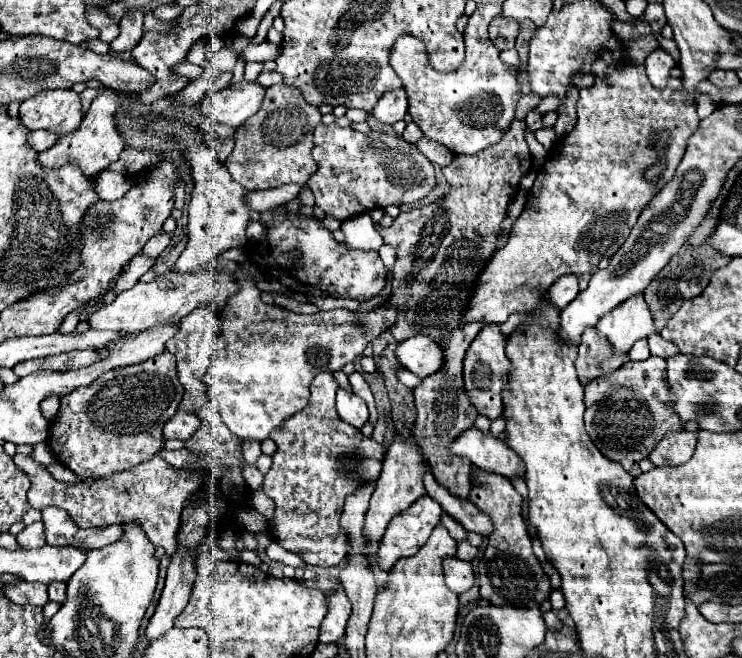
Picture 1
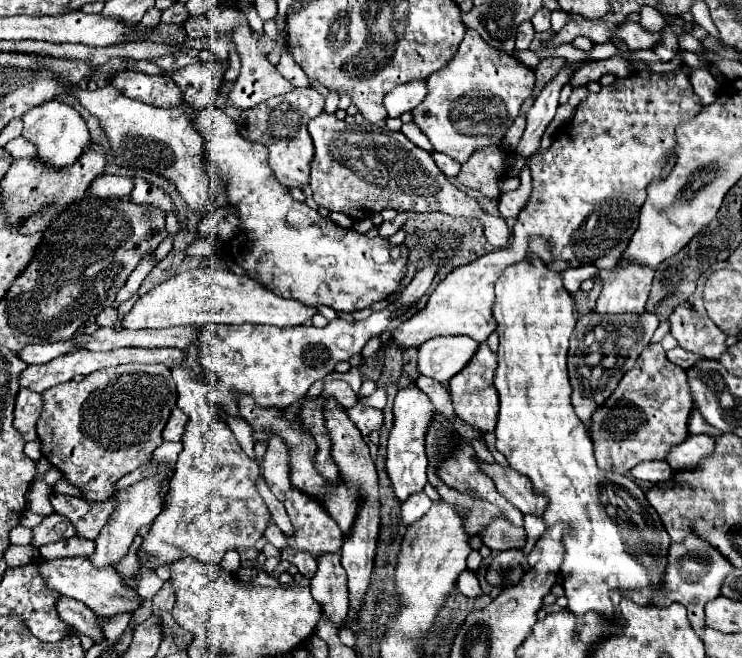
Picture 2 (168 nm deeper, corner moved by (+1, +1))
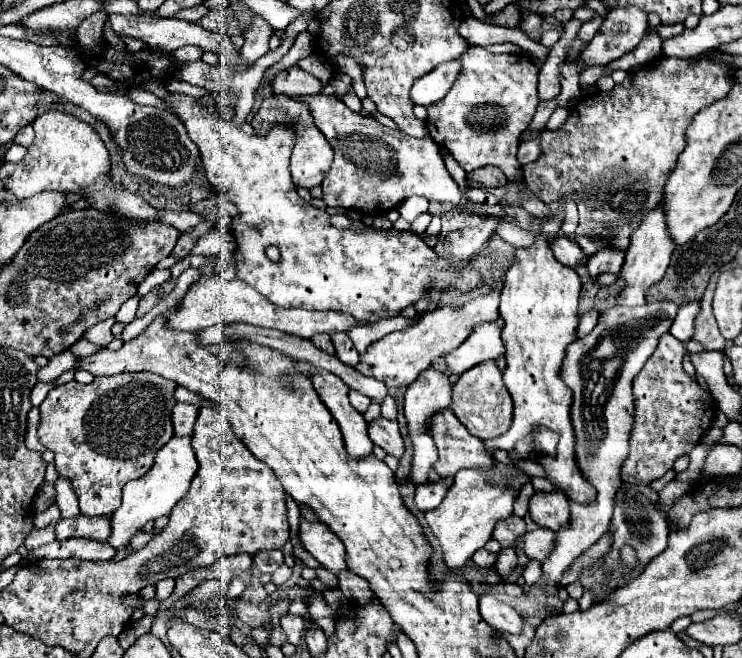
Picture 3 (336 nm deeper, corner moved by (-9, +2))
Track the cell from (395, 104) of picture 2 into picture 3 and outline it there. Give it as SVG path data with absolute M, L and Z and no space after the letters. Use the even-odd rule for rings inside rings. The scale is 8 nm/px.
M451 60L431 70L431 74L419 78L411 88L411 102L419 106L429 106L433 102L439 102L449 92L453 80L459 74L459 68L461 68L459 62Z

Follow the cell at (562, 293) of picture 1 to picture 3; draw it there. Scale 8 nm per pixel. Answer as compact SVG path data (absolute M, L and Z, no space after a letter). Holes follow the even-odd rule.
M603 250L599 254L593 254L587 260L587 272L591 278L603 274L603 272L611 272L617 274L623 266L623 252L621 250Z

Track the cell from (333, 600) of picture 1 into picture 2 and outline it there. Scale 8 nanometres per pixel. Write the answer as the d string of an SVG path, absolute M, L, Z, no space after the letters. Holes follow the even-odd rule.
M339 551L317 557L317 573L311 579L311 593L333 623L343 625L349 609L349 593Z

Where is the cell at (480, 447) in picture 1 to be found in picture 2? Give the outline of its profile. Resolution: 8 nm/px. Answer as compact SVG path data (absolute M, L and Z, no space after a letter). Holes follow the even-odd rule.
M479 461L479 463L483 467L483 471L495 481L497 491L507 501L511 501L521 513L529 513L529 515L537 515L537 517L543 515L543 511L547 507L547 501L545 501L543 495L539 495L533 489L533 483L525 475L521 475L513 469L505 469L497 463L495 465L483 463L483 461Z

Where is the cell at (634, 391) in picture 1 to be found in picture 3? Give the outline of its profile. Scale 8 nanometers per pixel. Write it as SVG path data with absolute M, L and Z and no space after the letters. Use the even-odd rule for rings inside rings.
M669 332L661 336L657 350L647 360L643 370L635 376L635 422L629 438L629 456L621 466L621 478L627 482L649 484L661 478L675 460L689 454L695 442L709 430L715 418L715 400L707 394L695 378L687 376L681 362L687 354L681 340Z

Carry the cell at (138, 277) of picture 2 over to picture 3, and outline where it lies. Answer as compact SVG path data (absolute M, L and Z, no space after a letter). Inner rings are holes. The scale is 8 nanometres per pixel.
M131 296L123 306L121 310L115 314L115 320L117 322L123 322L123 324L129 324L133 318L135 318L135 310L137 310L137 304L139 304L139 296Z

